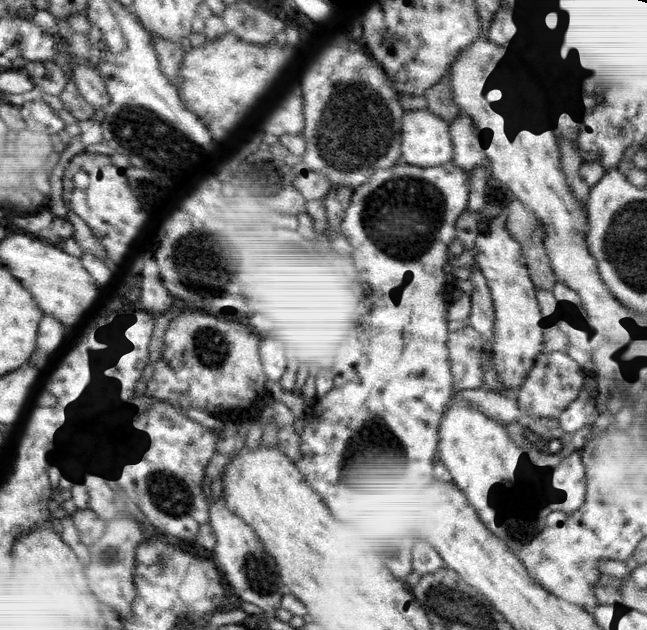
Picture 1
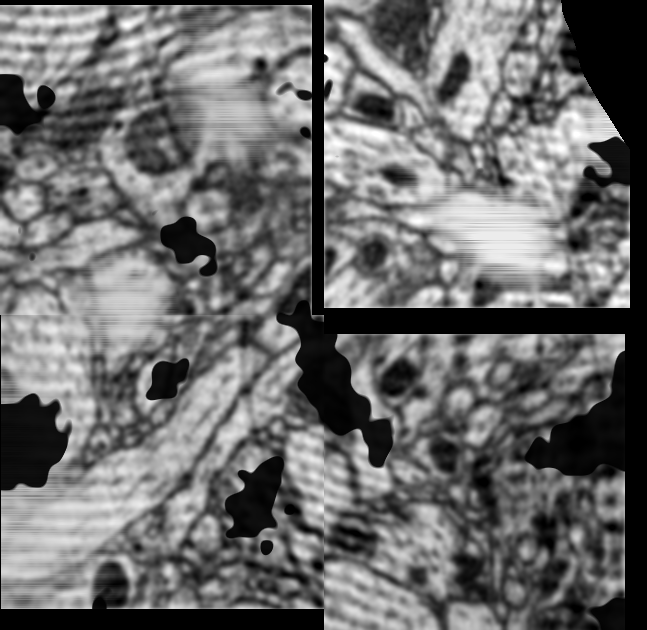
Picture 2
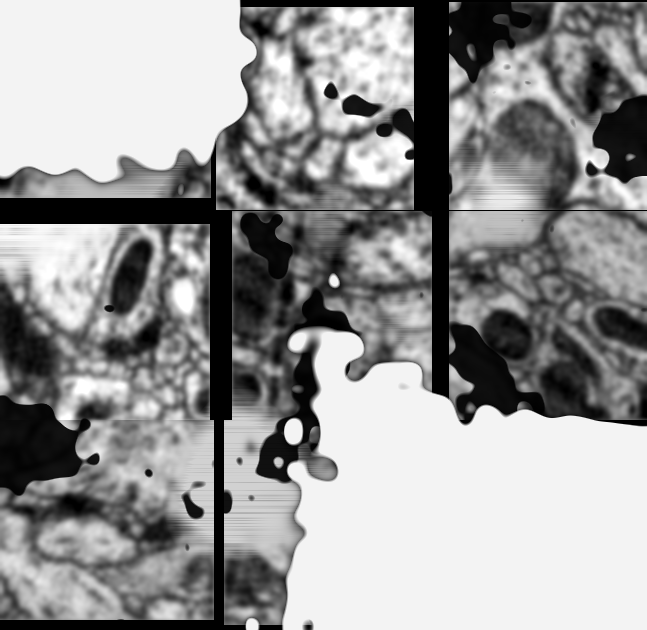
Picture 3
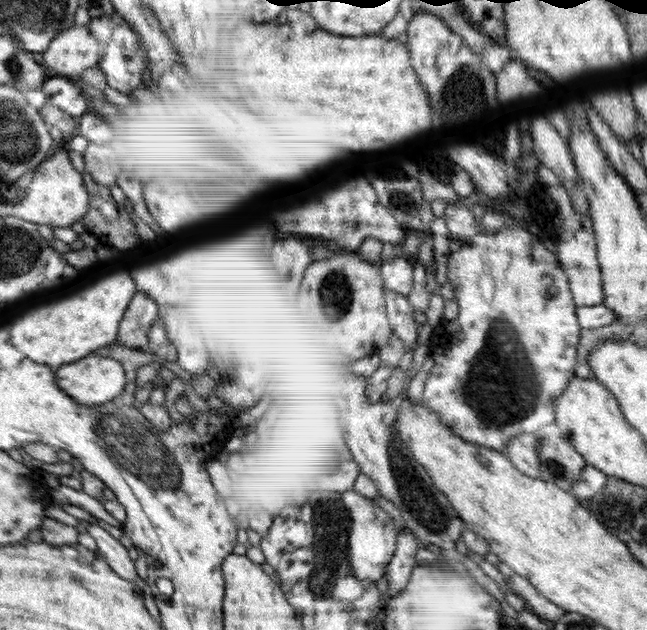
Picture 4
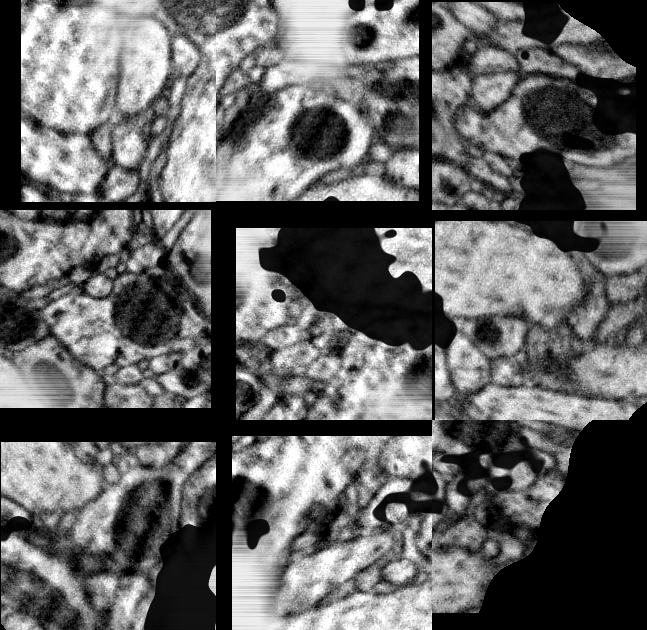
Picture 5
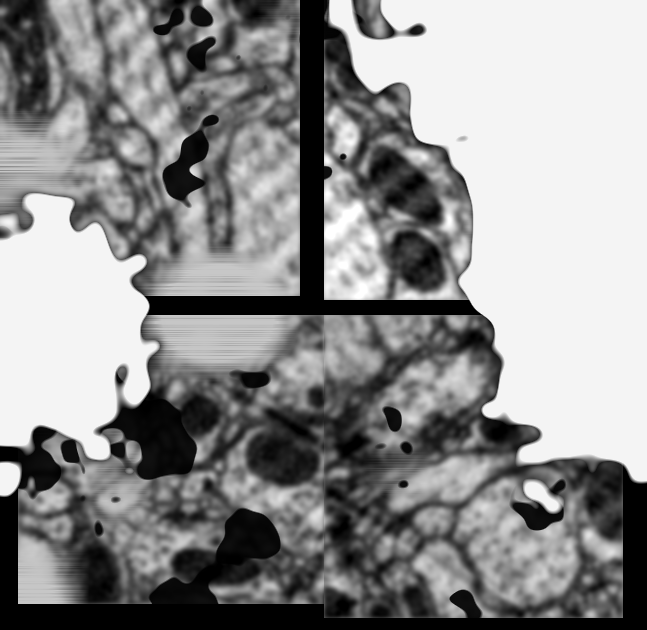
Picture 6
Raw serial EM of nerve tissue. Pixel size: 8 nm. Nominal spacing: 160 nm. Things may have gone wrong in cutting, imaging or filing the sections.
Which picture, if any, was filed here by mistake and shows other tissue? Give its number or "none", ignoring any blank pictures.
none

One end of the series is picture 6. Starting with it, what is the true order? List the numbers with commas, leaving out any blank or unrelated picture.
6, 3, 5, 1, 4, 2

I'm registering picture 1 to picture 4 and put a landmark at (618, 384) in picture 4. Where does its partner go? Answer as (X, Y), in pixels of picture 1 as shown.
(474, 476)

